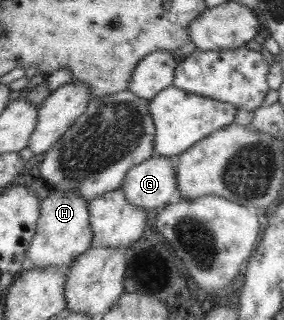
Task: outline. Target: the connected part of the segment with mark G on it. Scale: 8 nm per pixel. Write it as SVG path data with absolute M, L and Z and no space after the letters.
M155 153L152 158L132 167L132 170L128 172L128 176L124 180L121 190L124 191L124 196L133 205L144 209L146 212L149 209L159 211L169 204L174 204L179 199L179 191L175 179L175 167L175 163L168 157Z

